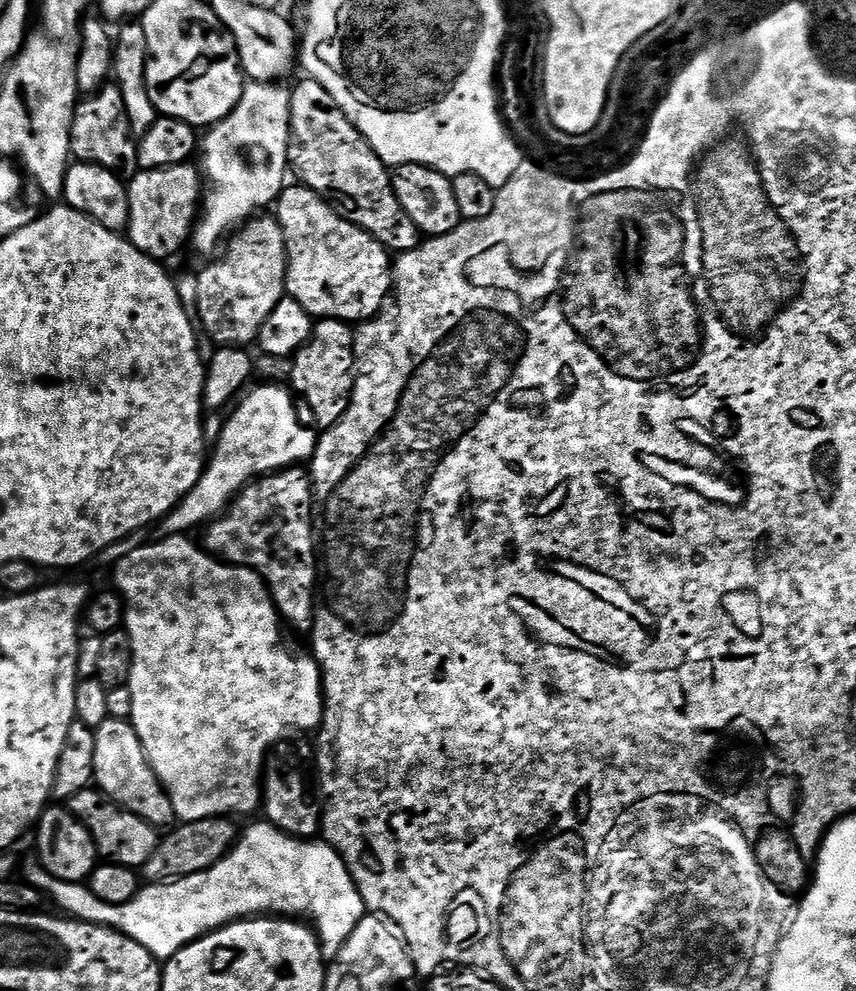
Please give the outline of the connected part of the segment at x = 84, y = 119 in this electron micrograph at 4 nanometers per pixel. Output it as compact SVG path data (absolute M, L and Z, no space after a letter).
M115 83L105 84L99 92L93 92L77 103L71 133L72 154L77 161L102 166L125 182L133 180L141 171L136 153L138 140L132 135L127 121L122 90Z

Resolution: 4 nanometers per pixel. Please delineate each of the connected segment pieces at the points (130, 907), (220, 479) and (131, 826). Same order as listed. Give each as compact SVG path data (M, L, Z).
M267 822L252 824L245 832L243 829L236 842L212 868L171 882L149 883L143 889L142 895L136 895L125 904L102 902L102 898L98 898L98 894L94 894L91 887L54 878L36 858L32 858L25 866L22 876L47 899L49 896L61 908L57 908L61 913L67 914L73 920L85 920L87 924L104 924L107 928L125 932L130 938L134 938L134 942L138 942L138 946L146 946L146 950L150 950L150 954L154 954L161 962L171 960L180 948L207 936L217 928L223 928L226 924L241 918L260 918L272 913L280 918L303 918L307 921L320 939L322 954L331 958L338 954L338 950L342 950L346 938L354 934L354 926L358 926L360 919L366 915L364 899L362 894L358 894L358 886L346 862L329 844L325 844L320 838L291 836Z
M260 384L256 389L254 388L235 405L236 413L225 422L224 429L220 432L220 441L216 444L216 453L213 456L211 453L204 473L201 474L194 490L190 490L190 494L183 496L180 503L163 520L159 521L158 529L160 528L159 535L161 537L188 534L191 533L191 528L196 528L199 524L207 525L216 517L223 516L228 505L235 500L236 495L253 480L311 461L312 455L316 452L318 432L315 427L307 428L300 421L300 416L296 413L297 401L294 399L293 393L285 385L284 389L280 384Z
M95 787L74 794L71 800L67 801L66 806L84 823L86 830L90 830L96 843L96 851L105 861L121 864L133 870L143 869L150 854L154 854L154 850L162 839L161 833L153 824L138 818L138 814L118 804L113 804L103 792Z

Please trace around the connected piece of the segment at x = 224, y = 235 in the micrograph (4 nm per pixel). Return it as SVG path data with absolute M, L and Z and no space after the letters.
M280 82L249 83L232 113L203 133L202 176L213 188L203 193L202 211L192 229L190 244L204 256L211 257L245 220L263 213L267 204L275 205L286 187L284 171L287 173L290 168L288 139L292 94L283 86Z

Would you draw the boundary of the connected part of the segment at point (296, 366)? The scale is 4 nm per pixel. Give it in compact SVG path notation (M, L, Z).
M321 319L312 329L312 336L295 356L291 357L292 384L290 388L301 401L308 403L312 411L315 427L323 430L333 428L339 420L348 415L348 407L352 405L352 392L356 389L356 355L354 355L354 328L351 323L344 323L343 320Z

